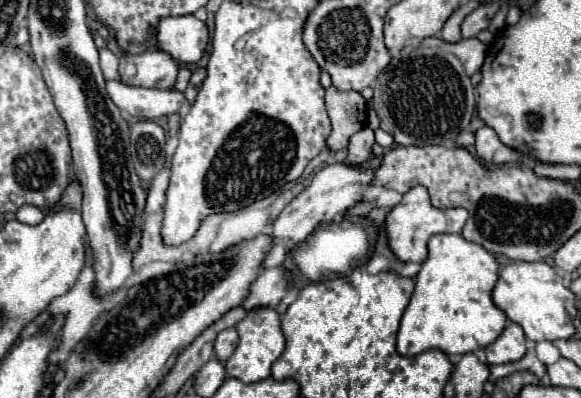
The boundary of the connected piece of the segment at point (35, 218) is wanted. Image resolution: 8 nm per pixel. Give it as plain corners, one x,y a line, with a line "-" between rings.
23,204
17,210
17,220
25,222
25,224
39,224
43,220
43,212
31,204

